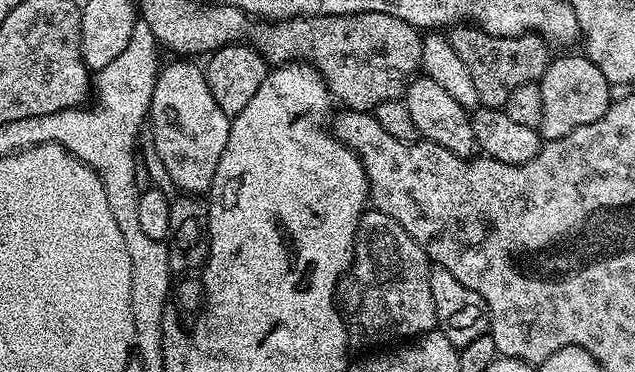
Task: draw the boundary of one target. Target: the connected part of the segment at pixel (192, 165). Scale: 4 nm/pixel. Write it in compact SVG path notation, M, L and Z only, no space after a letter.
M176 61L159 70L154 81L150 102L148 131L154 138L154 151L166 170L166 175L179 188L179 192L205 196L216 177L216 165L228 145L231 116L216 105L212 89L208 89L206 72L194 61Z

